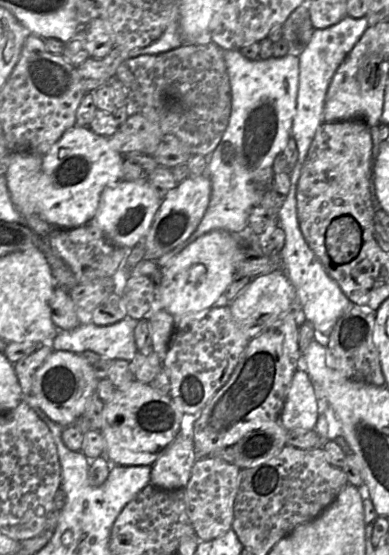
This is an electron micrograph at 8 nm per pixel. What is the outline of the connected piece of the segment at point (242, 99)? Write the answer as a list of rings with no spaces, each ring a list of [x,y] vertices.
[[[224,50],[223,54],[231,85],[232,108],[221,142],[207,160],[206,175],[209,177],[212,187],[209,206],[192,235],[156,260],[159,267],[167,266],[186,246],[208,232],[225,230],[229,233],[239,233],[247,229],[249,213],[256,205],[254,179],[261,171],[272,167],[274,159],[278,154],[283,153],[291,137],[299,88],[299,58],[288,53],[281,58],[272,56],[266,60],[259,58],[249,60],[239,50]]]

